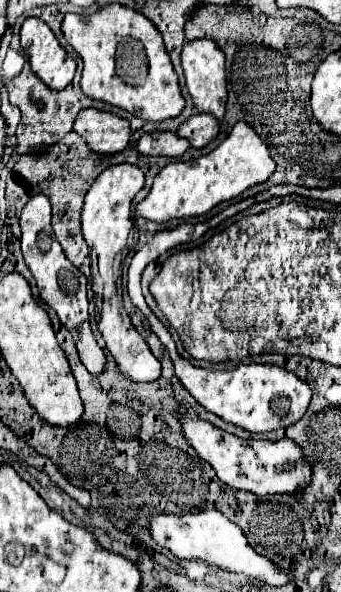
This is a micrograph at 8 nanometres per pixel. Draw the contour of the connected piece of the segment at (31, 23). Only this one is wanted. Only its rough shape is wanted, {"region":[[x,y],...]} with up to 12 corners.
{"region":[[37,17],[19,31],[33,73],[51,89],[65,89],[75,61]]}

